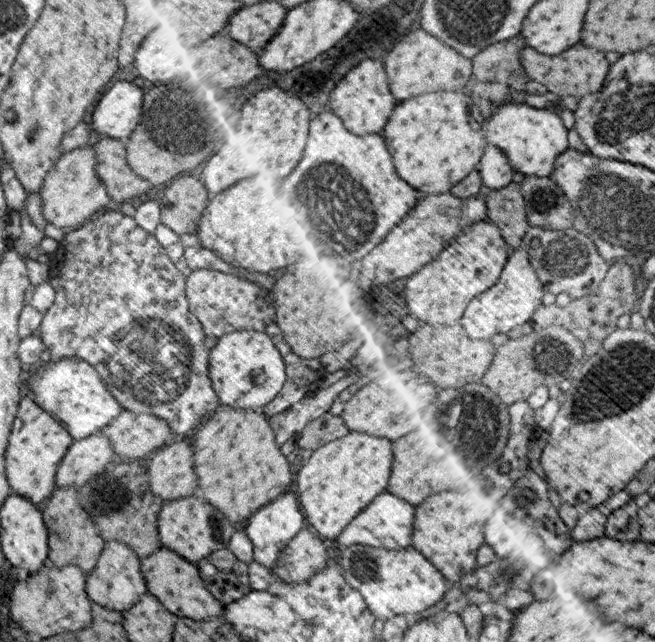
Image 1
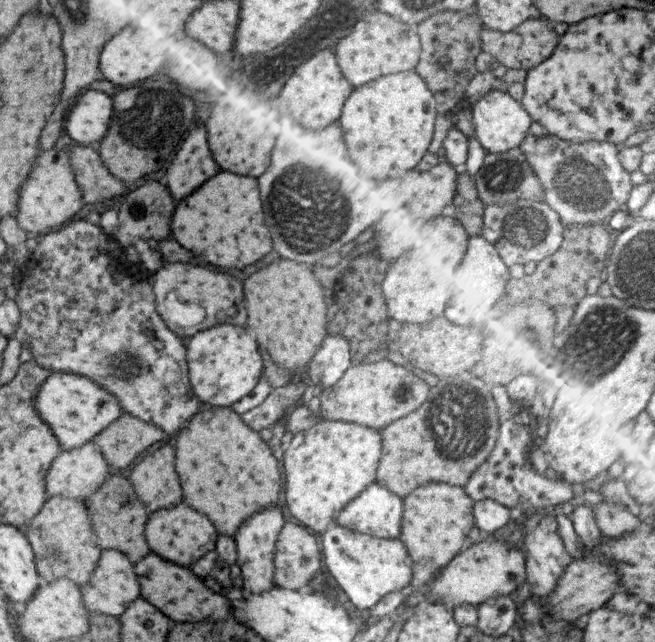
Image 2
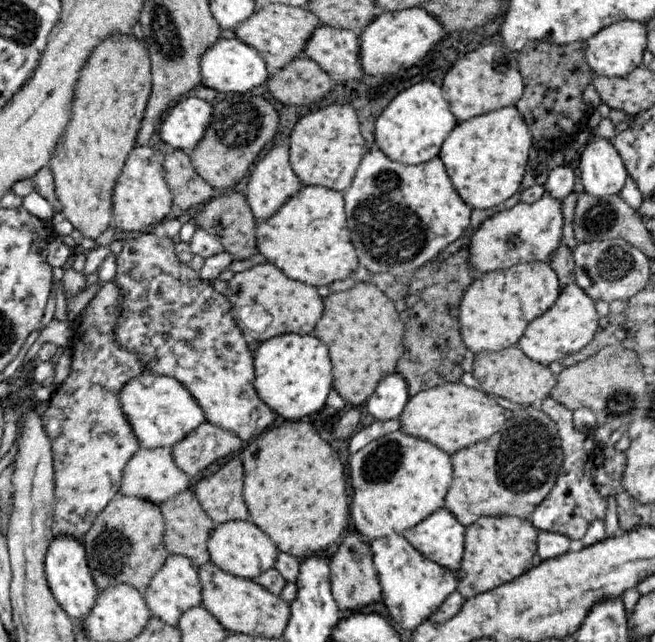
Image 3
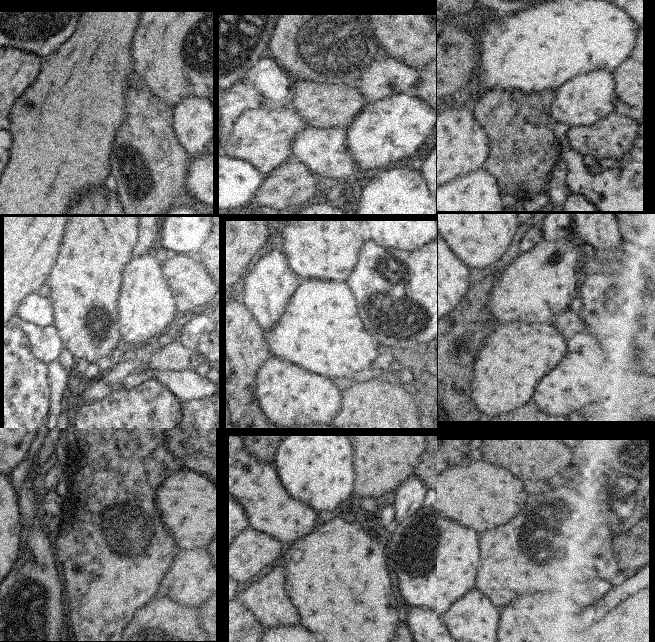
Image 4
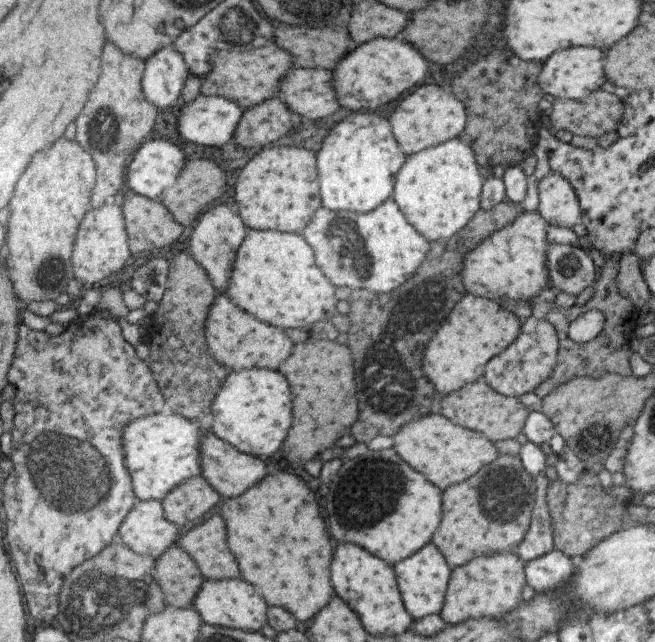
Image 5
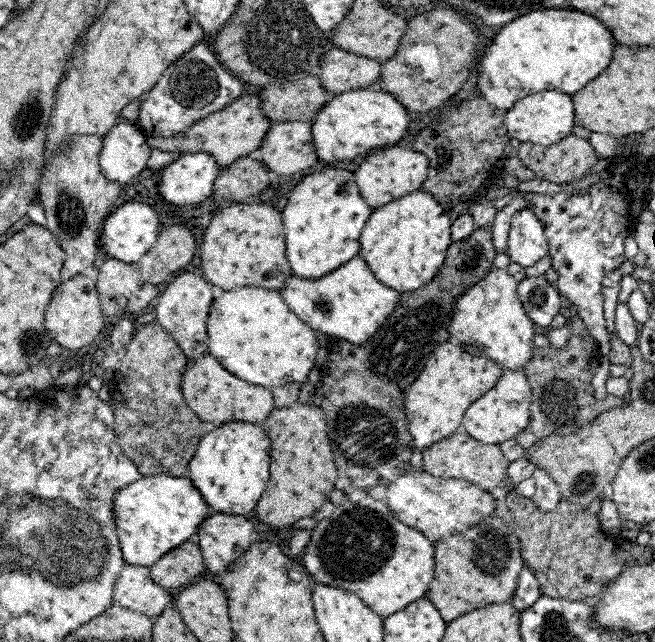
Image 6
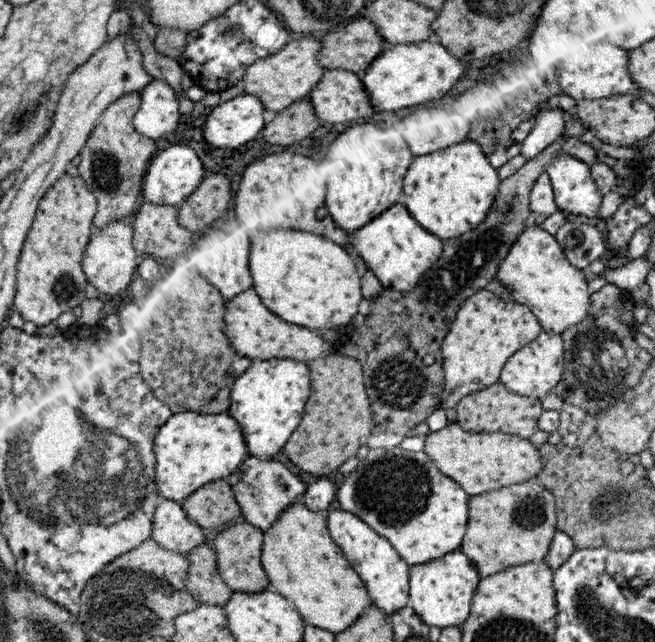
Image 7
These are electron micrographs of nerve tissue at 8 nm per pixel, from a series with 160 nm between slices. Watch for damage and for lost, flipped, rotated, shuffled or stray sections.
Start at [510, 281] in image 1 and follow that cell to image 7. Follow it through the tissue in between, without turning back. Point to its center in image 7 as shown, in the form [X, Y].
[532, 372]

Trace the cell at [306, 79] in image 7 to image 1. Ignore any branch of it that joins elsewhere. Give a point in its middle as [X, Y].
[200, 12]

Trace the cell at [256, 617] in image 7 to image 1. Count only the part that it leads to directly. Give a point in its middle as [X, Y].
[191, 527]

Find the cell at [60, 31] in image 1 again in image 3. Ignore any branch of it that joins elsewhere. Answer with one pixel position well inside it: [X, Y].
[112, 90]

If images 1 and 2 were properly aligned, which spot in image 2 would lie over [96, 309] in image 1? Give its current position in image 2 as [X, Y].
[63, 315]

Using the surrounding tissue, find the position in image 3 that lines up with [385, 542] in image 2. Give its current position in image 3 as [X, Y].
[437, 563]

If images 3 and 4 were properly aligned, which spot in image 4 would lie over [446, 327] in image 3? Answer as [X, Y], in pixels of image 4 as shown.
[450, 389]

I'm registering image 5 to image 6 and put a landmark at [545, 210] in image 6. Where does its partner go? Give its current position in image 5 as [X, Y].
[581, 167]

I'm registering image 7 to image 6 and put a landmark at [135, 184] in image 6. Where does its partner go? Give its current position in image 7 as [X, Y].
[168, 126]

